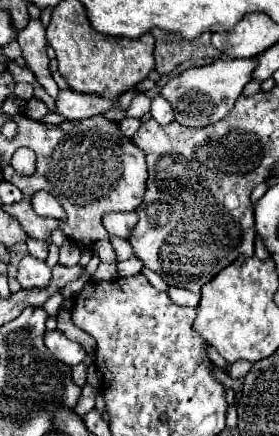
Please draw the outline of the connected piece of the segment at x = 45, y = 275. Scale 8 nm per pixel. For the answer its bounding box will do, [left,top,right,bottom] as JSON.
[18,255,52,289]

